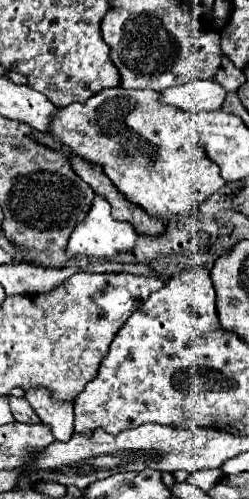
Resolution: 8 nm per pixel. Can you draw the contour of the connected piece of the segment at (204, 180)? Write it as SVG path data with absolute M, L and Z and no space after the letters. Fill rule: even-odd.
M102 90L86 104L58 108L50 136L80 158L100 164L114 186L134 204L164 222L190 216L192 210L226 182L206 158L200 136L188 128L190 112L160 102L154 90Z

